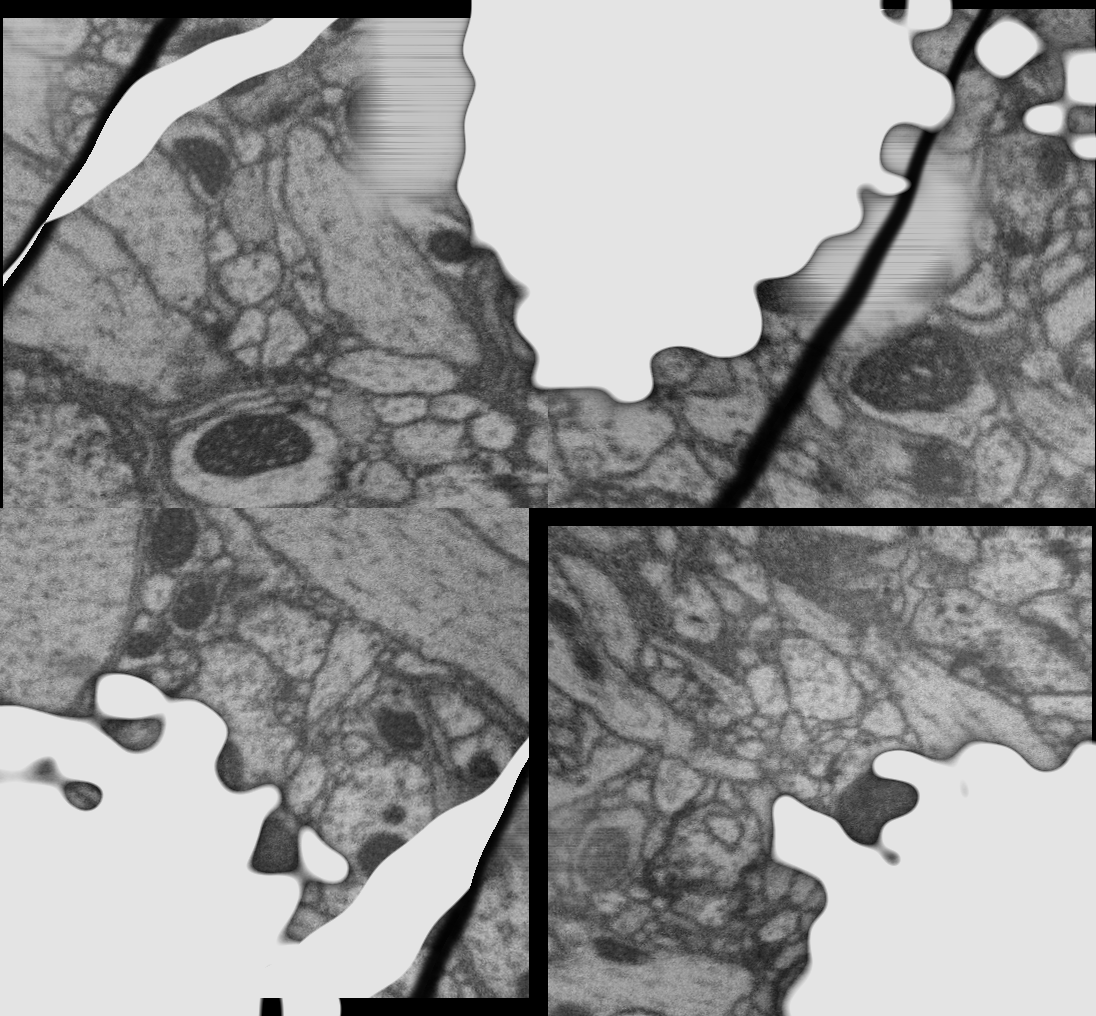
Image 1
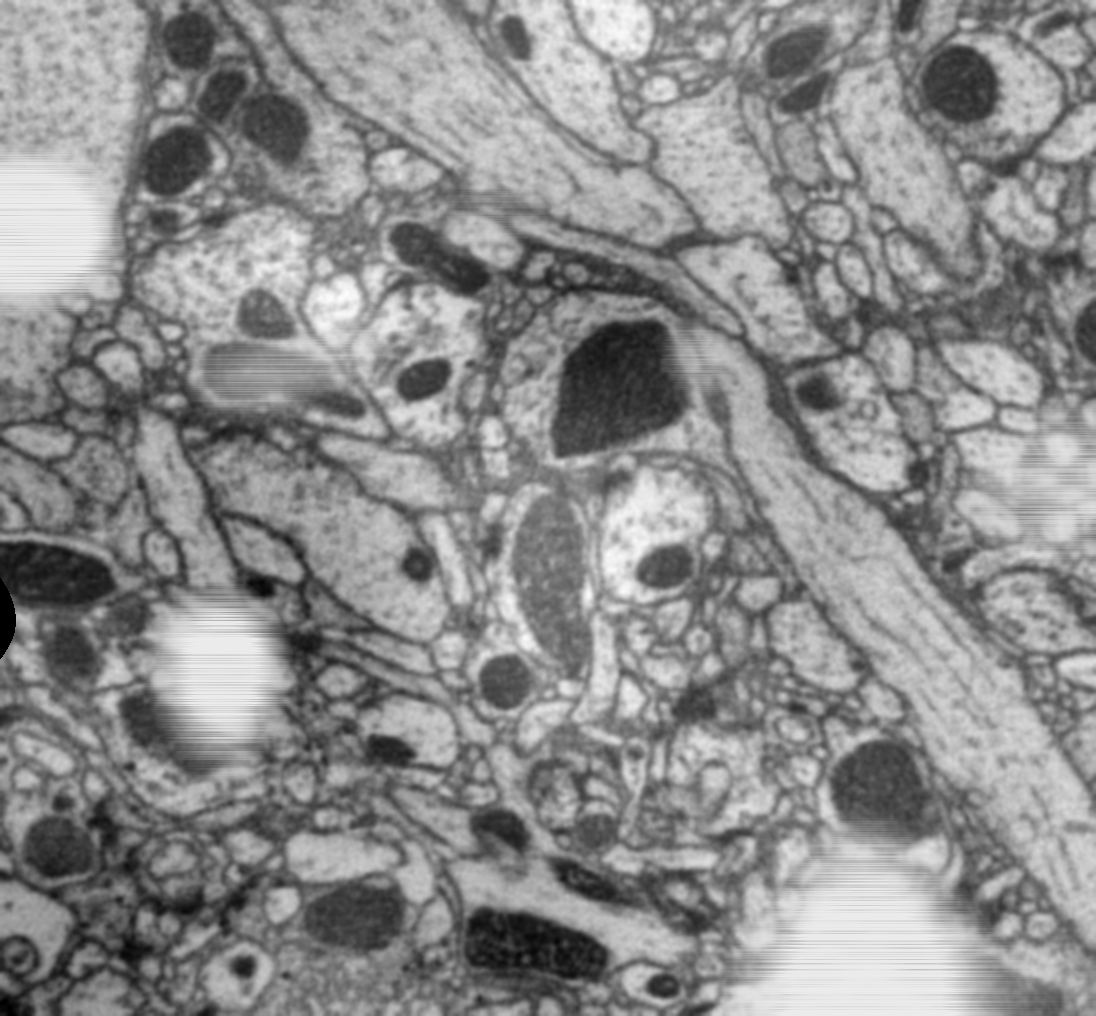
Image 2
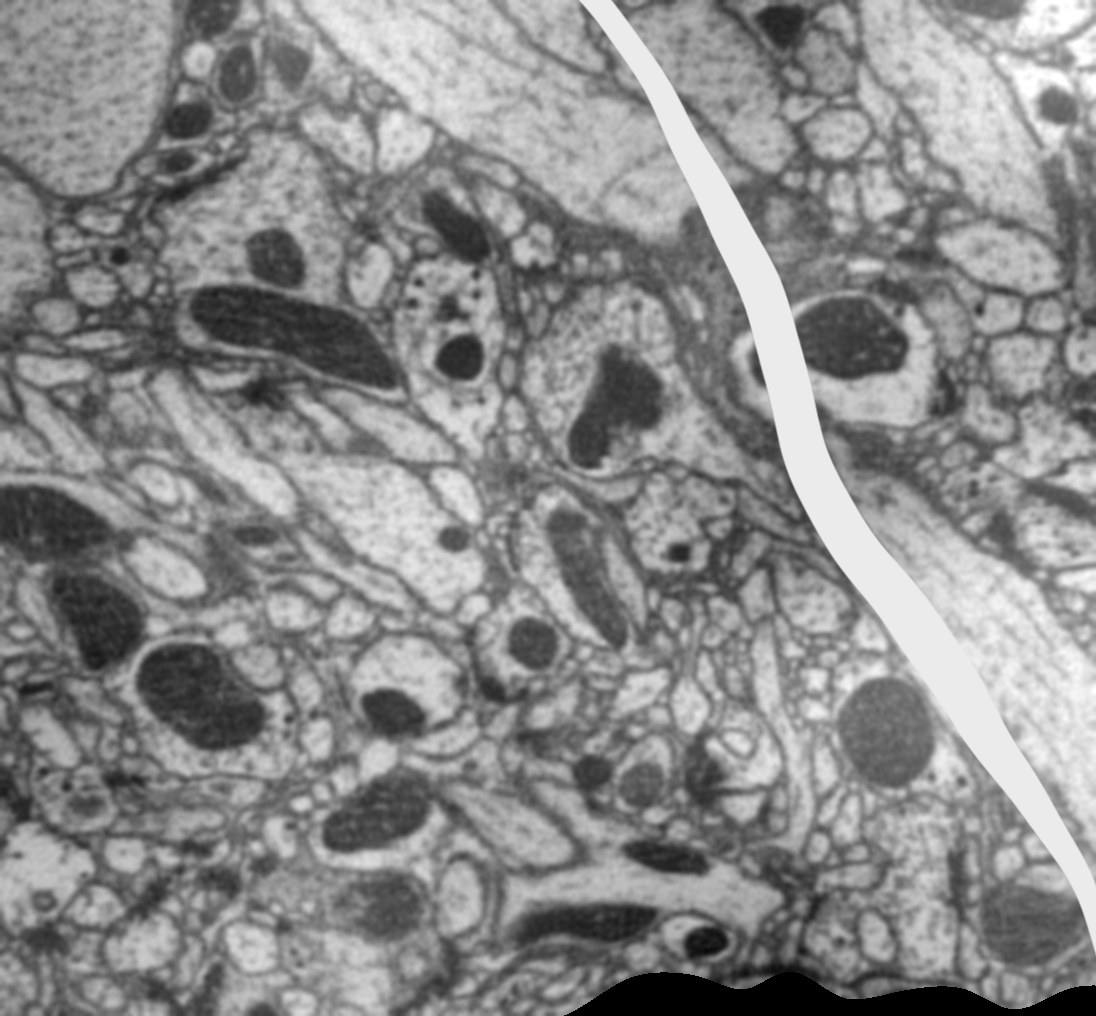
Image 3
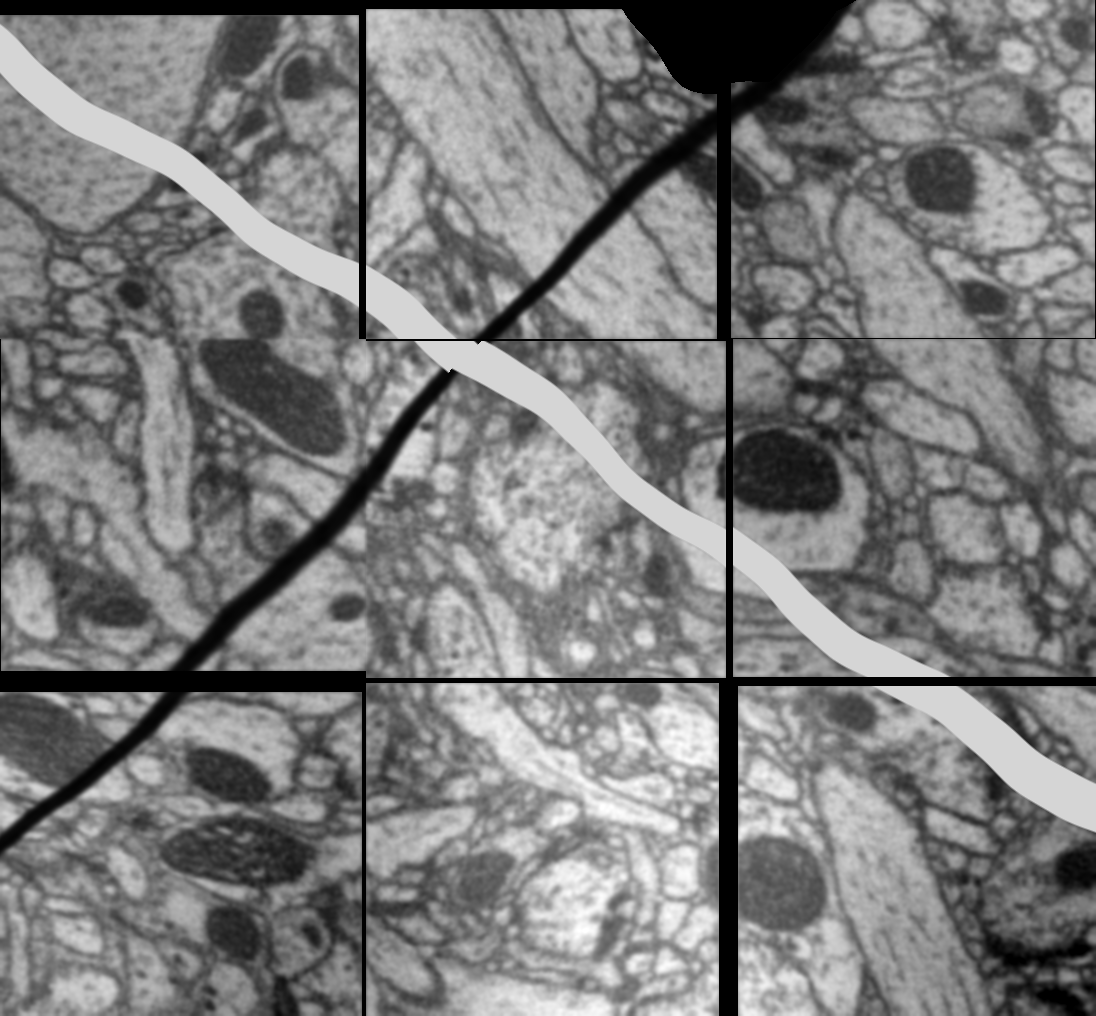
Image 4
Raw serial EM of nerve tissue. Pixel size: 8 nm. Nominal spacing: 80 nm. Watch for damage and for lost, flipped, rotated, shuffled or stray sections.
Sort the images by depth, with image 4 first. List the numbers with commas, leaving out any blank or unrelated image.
4, 1, 3, 2

